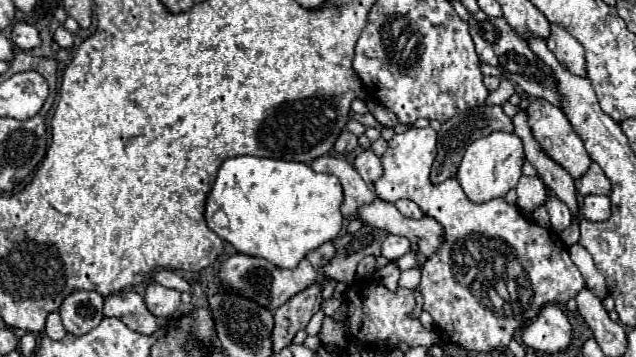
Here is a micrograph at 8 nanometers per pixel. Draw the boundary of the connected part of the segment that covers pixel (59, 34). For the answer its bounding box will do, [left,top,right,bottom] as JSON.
[53,27,73,49]

